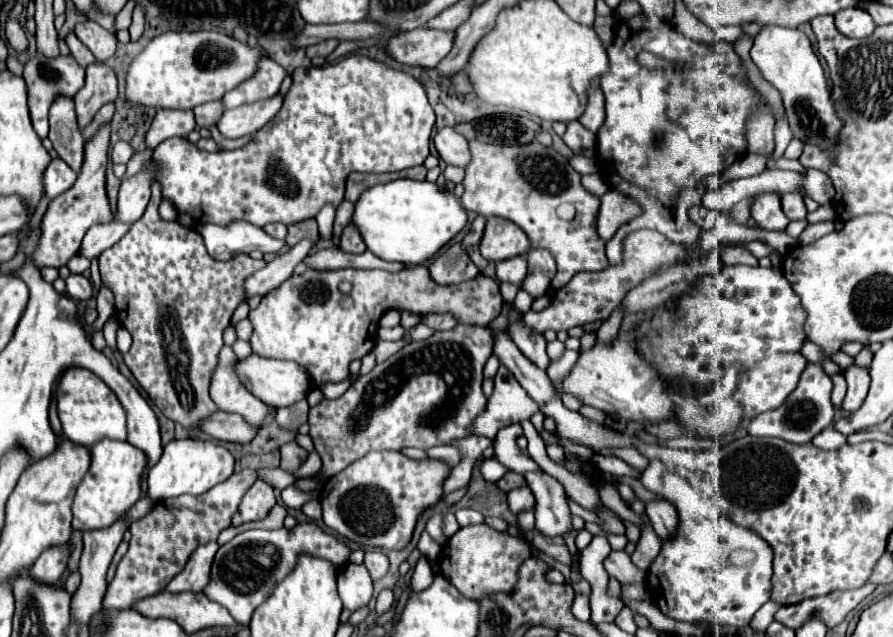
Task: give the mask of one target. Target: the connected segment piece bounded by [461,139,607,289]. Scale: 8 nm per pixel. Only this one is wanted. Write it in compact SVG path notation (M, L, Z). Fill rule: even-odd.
M473 139L469 149L471 161L465 167L463 207L483 217L505 217L527 233L533 247L547 247L557 261L557 275L551 281L553 289L565 287L575 273L607 267L605 243L595 231L599 199L583 189L581 175L561 153L539 141L527 145L489 145ZM565 207L573 209L569 221L561 217Z

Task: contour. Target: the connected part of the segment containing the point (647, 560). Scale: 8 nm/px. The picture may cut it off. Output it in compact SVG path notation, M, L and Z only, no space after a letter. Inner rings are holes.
M645 521L645 523L641 525L641 539L639 539L637 549L635 549L635 553L631 555L631 559L633 559L633 563L635 563L637 567L641 567L641 569L645 571L645 569L649 569L649 565L653 563L653 559L659 555L659 551L661 551L661 539L659 539L659 535L653 531L651 523Z

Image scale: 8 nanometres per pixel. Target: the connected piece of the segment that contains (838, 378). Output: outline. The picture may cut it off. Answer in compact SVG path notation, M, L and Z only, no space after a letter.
M833 373L831 375L831 381L833 381L833 395L831 395L831 401L835 407L841 407L843 403L843 397L845 397L845 377L843 373Z

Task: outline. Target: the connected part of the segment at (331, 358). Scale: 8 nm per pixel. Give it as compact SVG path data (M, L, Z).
M407 267L399 273L387 273L387 271L359 271L359 269L339 269L339 271L305 271L303 275L289 277L281 287L265 295L257 309L249 311L249 321L253 323L253 335L251 335L251 347L253 353L261 357L273 357L273 359L291 359L299 365L303 365L315 385L321 385L325 381L341 381L349 375L349 363L353 359L361 359L367 355L375 345L375 331L381 315L387 309L401 307L417 315L425 313L453 313L459 323L471 323L471 325L489 325L503 307L503 297L499 293L499 285L483 275L477 275L475 279L459 285L435 285L435 281L429 277L427 267Z

